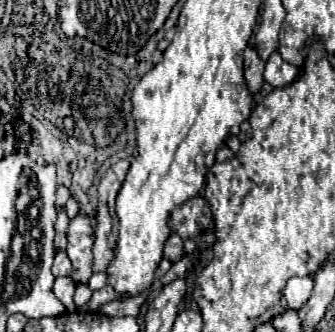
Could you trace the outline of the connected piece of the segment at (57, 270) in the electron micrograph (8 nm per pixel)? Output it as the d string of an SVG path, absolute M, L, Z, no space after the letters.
M61 250L61 254L55 254L53 274L55 274L55 276L69 276L69 274L71 274L71 260L69 260L69 256L65 254L65 250Z

